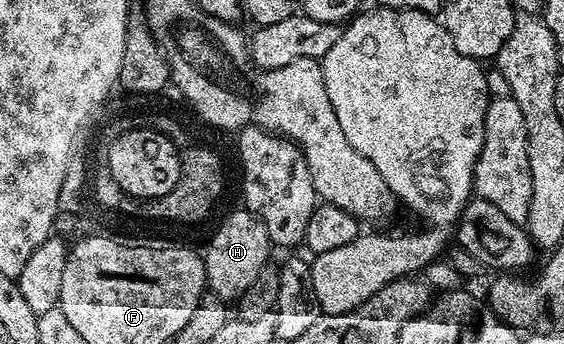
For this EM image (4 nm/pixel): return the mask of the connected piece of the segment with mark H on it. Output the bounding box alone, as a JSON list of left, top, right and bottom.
[203,209,271,301]

